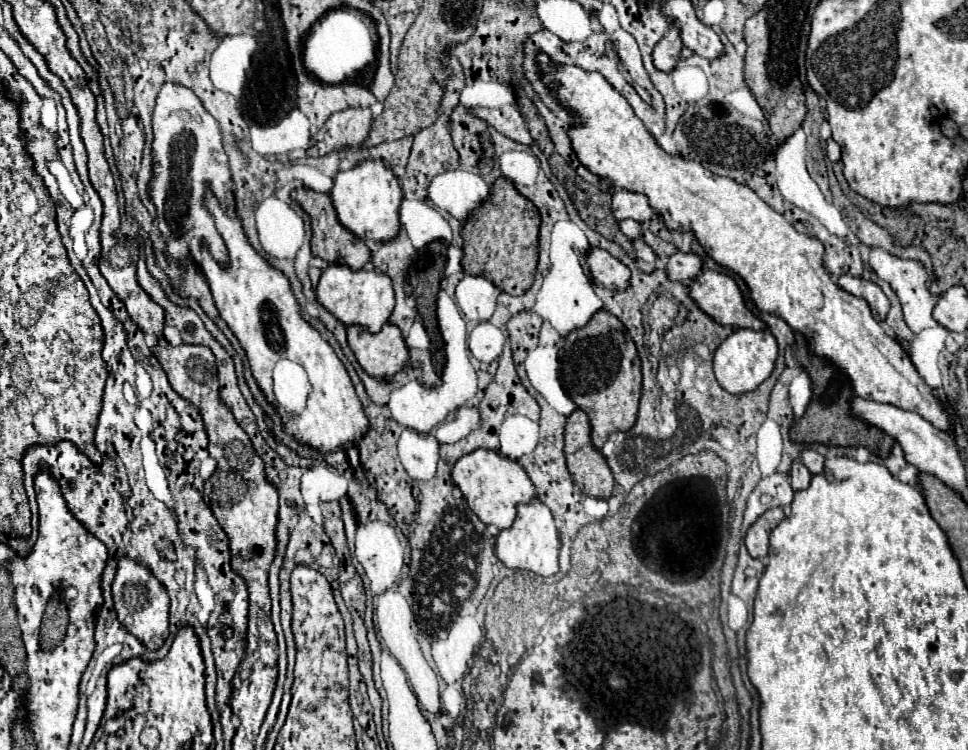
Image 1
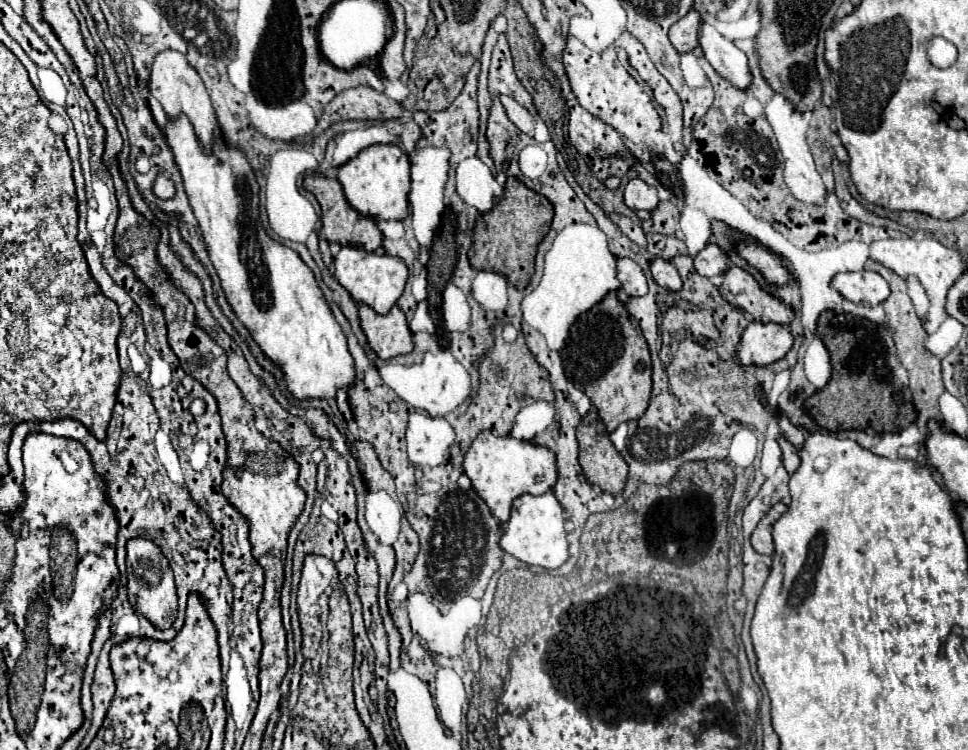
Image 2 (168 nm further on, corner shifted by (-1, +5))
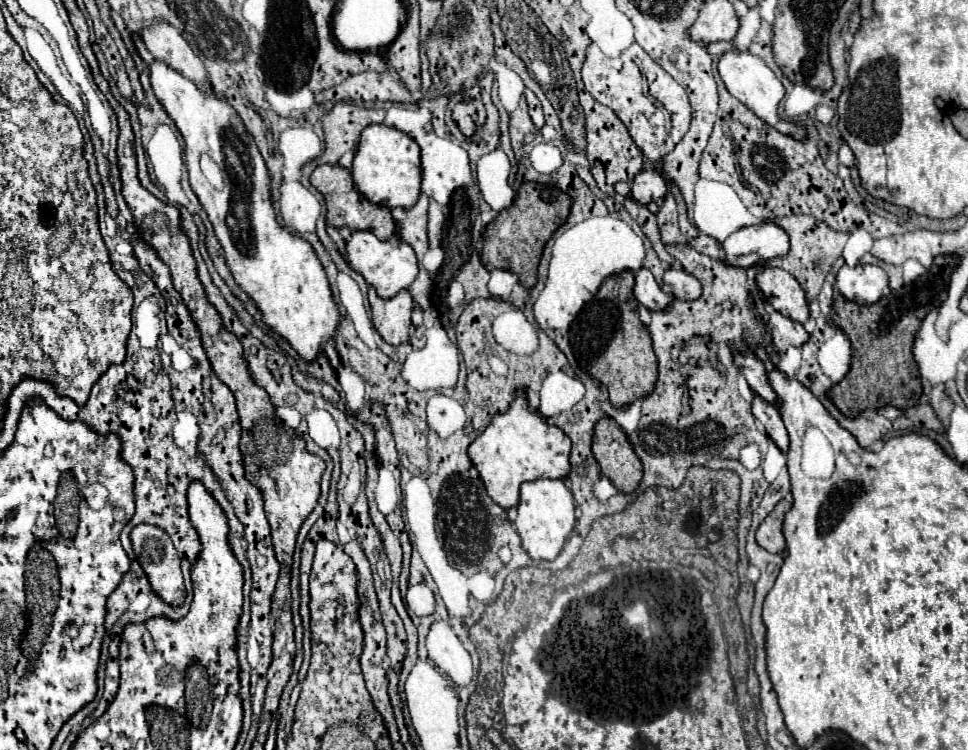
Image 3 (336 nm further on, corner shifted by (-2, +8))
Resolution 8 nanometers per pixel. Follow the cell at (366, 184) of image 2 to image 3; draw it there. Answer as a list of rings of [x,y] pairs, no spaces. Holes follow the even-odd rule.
[[[370,124],[360,136],[360,144],[352,164],[352,176],[356,188],[374,204],[386,208],[410,208],[416,204],[422,186],[420,146],[406,132],[386,124]]]

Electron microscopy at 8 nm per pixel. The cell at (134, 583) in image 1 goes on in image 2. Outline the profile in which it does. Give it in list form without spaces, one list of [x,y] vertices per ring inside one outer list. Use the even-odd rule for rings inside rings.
[[[141,537],[127,541],[127,593],[135,613],[147,617],[155,627],[169,629],[173,625],[177,615],[177,593],[169,561],[155,543]]]

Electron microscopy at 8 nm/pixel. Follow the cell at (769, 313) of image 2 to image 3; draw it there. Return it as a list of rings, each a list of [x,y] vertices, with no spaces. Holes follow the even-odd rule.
[[[766,266],[762,274],[756,274],[756,282],[766,296],[766,302],[784,316],[804,324],[810,316],[806,294],[794,276],[780,268]]]

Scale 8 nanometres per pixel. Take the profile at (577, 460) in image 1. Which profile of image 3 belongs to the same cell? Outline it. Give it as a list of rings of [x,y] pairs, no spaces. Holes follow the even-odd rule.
[[[602,418],[596,424],[592,452],[602,474],[608,476],[620,492],[632,494],[638,488],[642,480],[642,462],[624,430],[612,418]]]

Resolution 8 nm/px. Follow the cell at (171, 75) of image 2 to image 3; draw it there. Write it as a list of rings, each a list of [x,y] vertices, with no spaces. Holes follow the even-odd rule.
[[[158,22],[150,28],[142,28],[142,38],[152,52],[154,58],[168,62],[174,70],[190,78],[198,88],[204,90],[206,82],[206,70],[202,60],[192,52],[184,36],[172,28],[168,22]]]

